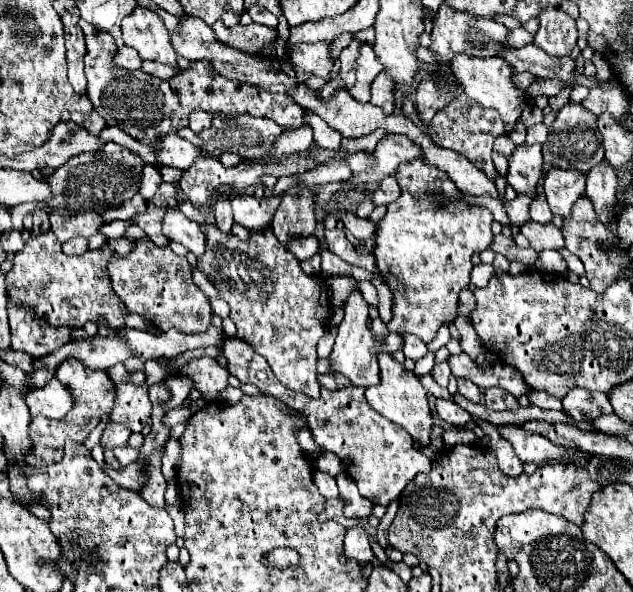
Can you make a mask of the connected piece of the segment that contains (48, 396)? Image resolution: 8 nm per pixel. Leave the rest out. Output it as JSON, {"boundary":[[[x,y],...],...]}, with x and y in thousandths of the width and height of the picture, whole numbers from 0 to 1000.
{"boundary":[[[81,639],[68,655],[52,655],[39,679],[52,703],[68,699],[87,709],[96,709],[115,689],[115,669],[109,666],[109,655],[90,645],[90,639]]]}

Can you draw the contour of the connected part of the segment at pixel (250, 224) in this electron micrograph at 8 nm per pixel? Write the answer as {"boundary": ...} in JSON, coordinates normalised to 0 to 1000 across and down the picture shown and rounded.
{"boundary":[[[393,328],[365,334],[371,375],[384,378],[390,389],[419,389],[419,382],[428,385],[431,365],[444,348],[444,334],[447,328],[422,331],[415,338],[406,338],[403,331],[393,331]]]}

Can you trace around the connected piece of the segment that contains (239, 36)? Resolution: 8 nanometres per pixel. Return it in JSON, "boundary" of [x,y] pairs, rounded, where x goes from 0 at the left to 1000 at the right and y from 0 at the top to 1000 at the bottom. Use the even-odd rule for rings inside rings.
{"boundary":[[[343,37],[343,44],[336,44],[343,64],[359,74],[368,78],[374,84],[387,84],[387,88],[406,88],[412,84],[412,78],[425,78],[425,71],[438,68],[438,47],[425,47],[415,41],[374,41],[368,47],[359,47],[355,41]]]}

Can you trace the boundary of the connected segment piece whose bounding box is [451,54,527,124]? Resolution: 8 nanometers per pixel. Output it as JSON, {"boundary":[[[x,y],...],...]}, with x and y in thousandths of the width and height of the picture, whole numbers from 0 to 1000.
{"boundary":[[[719,95],[712,105],[712,118],[719,122],[722,135],[731,142],[735,159],[754,169],[763,182],[779,182],[791,193],[798,209],[814,209],[823,196],[826,182],[833,179],[829,155],[820,152],[810,139],[810,115],[795,98],[744,98],[744,95]]]}

